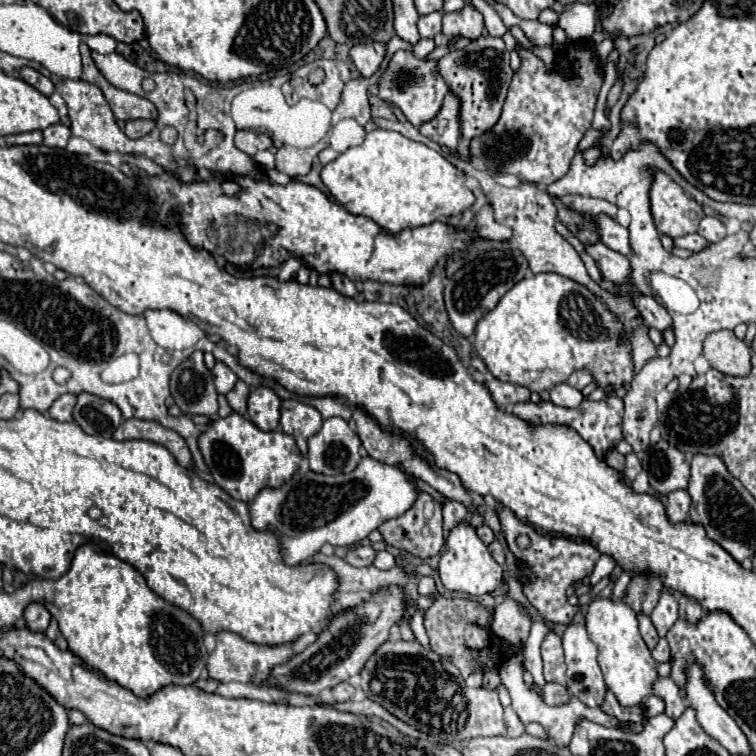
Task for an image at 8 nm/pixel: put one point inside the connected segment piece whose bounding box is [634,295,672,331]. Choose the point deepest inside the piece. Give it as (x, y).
(655, 315)

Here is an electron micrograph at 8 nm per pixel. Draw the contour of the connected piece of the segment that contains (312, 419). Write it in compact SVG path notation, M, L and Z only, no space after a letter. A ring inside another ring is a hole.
M284 399L282 401L282 417L280 417L280 429L296 439L296 445L302 455L308 453L308 439L320 431L322 427L322 415L316 407L296 401L296 399Z

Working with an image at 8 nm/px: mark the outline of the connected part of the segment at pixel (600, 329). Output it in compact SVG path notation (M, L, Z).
M538 273L516 283L476 325L474 349L490 373L530 391L550 391L574 371L588 369L598 387L612 389L634 377L632 347L618 337L624 325L588 287L558 273Z

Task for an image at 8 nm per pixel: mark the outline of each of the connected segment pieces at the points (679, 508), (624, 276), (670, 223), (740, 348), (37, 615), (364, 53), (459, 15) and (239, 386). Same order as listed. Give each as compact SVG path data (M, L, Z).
M674 491L668 495L668 505L666 505L666 513L668 513L668 521L672 523L684 523L688 521L688 509L690 509L690 495L688 491Z
M594 243L586 247L586 253L596 261L596 267L608 281L616 281L622 285L624 291L628 291L628 273L630 273L630 263L626 255L620 255L612 249L608 249L604 243Z
M662 171L654 173L650 201L652 217L662 235L676 239L698 231L698 223L704 217L702 207Z
M728 329L710 333L704 341L704 357L712 369L724 375L746 377L750 373L750 355L750 347Z
M30 603L24 609L24 619L26 619L26 625L28 625L30 631L44 633L48 623L50 623L50 613L42 603Z
M372 43L372 45L354 45L350 49L350 59L360 71L360 75L370 77L376 73L384 59L384 43Z
M466 5L462 11L444 13L442 33L446 37L462 35L462 37L468 37L468 39L478 39L482 35L482 29L484 29L482 13L472 5Z
M236 381L234 389L226 395L226 399L228 399L230 407L232 407L236 413L240 413L240 415L246 415L246 401L248 401L248 393L250 393L248 385L246 385L244 381Z

